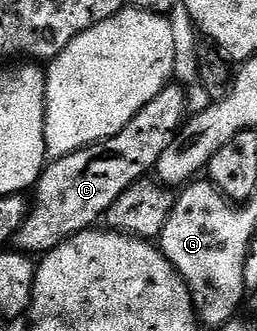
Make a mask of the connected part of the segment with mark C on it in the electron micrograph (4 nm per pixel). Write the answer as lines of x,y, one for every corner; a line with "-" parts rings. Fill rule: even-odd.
166,85
156,97
147,101
147,105
143,105
143,109
139,109
139,113
135,113
135,117
131,121
127,121
127,125
122,131
115,133
115,137
93,143
67,157
52,160
37,179
35,188
37,200
35,198
32,200
27,221
23,221
23,225
16,235
16,250
40,257
47,251
53,251
72,235
90,230
94,225
100,224
105,218
107,209
111,209
111,205
115,205
115,201
119,201
119,197
123,197
127,188
146,178
154,170
159,157
171,145
182,124
185,123
188,111
189,96
186,88
181,85

